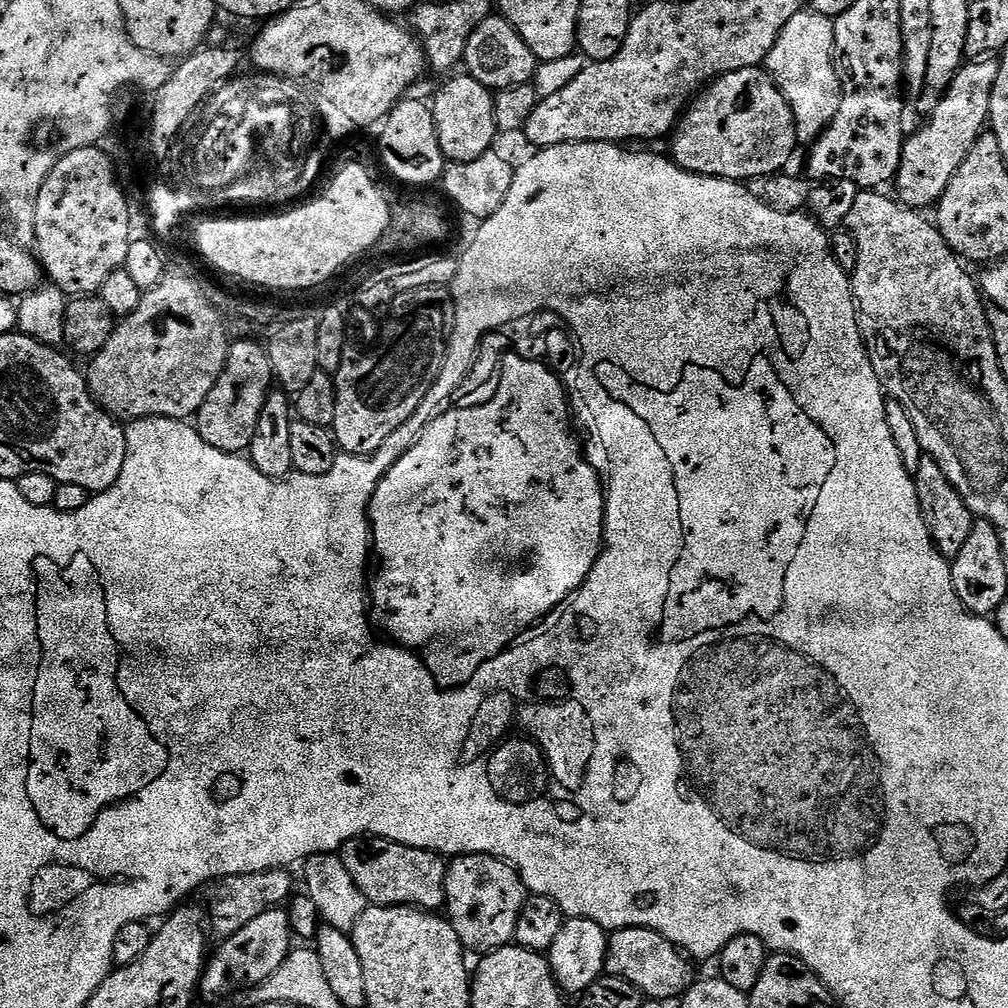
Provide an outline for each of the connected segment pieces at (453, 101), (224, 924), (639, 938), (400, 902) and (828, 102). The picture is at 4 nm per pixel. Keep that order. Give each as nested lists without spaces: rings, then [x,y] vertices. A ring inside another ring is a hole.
[[[461,74],[453,75],[440,88],[436,101],[431,101],[432,117],[438,130],[438,142],[442,146],[445,161],[474,162],[482,154],[486,154],[498,139],[496,123],[494,122],[493,93],[482,82],[473,76]]]
[[[274,868],[270,872],[223,876],[221,880],[213,880],[207,889],[211,935],[213,937],[216,935],[217,941],[228,940],[234,934],[238,934],[242,926],[254,922],[258,914],[266,914],[266,910],[287,905],[294,892],[290,873],[288,868]],[[210,907],[212,907],[212,912]]]
[[[617,928],[609,935],[608,948],[604,952],[604,971],[607,975],[626,978],[634,982],[638,990],[650,1000],[670,1000],[683,997],[694,983],[693,961],[662,934],[649,928]]]
[[[365,836],[346,841],[338,855],[369,905],[411,906],[425,910],[440,910],[445,907],[444,883],[448,870],[445,857],[439,852],[402,846],[378,836]]]
[[[805,10],[794,14],[794,18],[786,22],[782,34],[778,34],[778,42],[774,42],[774,50],[770,50],[768,55],[766,71],[786,98],[801,137],[819,136],[834,118],[834,114],[838,114],[840,83],[832,57],[833,46],[832,21],[822,14]]]

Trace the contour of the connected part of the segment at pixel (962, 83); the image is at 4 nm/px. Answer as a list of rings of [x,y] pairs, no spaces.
[[[972,58],[954,74],[954,82],[940,98],[938,106],[927,113],[924,128],[909,135],[904,142],[902,158],[894,181],[895,199],[907,208],[928,210],[939,204],[950,178],[958,174],[958,166],[966,162],[974,142],[989,127],[992,119],[990,102],[994,98],[994,82],[998,82],[1000,61],[996,58]]]

